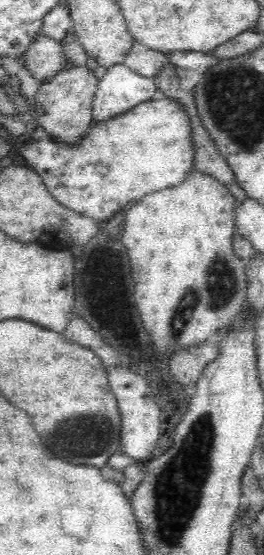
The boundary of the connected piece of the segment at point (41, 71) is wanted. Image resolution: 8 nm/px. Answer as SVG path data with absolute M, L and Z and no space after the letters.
M42 31L34 37L28 52L23 57L25 67L31 72L32 77L42 82L44 79L56 76L58 71L65 68L63 48L59 43L44 35Z

